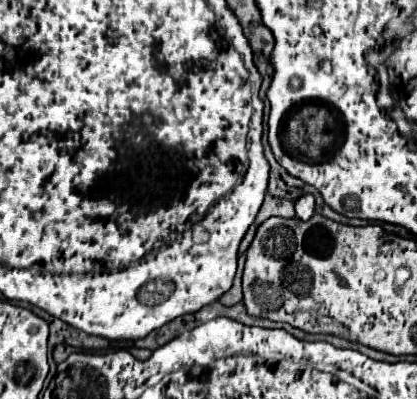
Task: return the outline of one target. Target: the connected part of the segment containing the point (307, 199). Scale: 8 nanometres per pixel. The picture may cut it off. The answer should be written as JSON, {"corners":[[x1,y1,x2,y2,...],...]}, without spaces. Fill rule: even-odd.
{"corners":[[313,195,299,197,297,203,295,203,295,211,297,211,297,217,301,221,309,221,311,215,315,213,315,199,313,199]]}

